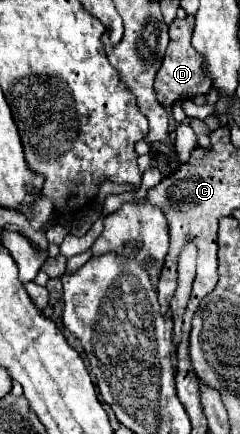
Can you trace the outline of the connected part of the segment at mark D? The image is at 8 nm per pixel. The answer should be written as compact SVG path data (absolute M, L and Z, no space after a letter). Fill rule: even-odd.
M186 16L182 20L176 18L170 24L170 44L168 44L168 50L164 54L162 66L160 66L160 70L156 74L156 82L154 82L158 102L164 106L172 106L174 102L188 100L198 94L208 94L212 88L212 82L208 82L208 78L204 78L204 62L200 62L200 54L196 54L196 50L190 44L192 30L194 30L194 16Z

